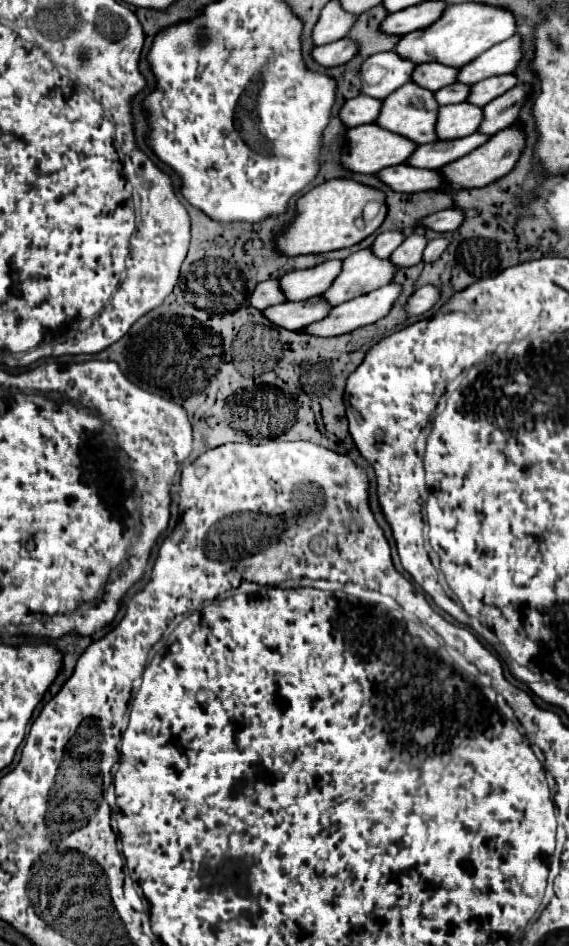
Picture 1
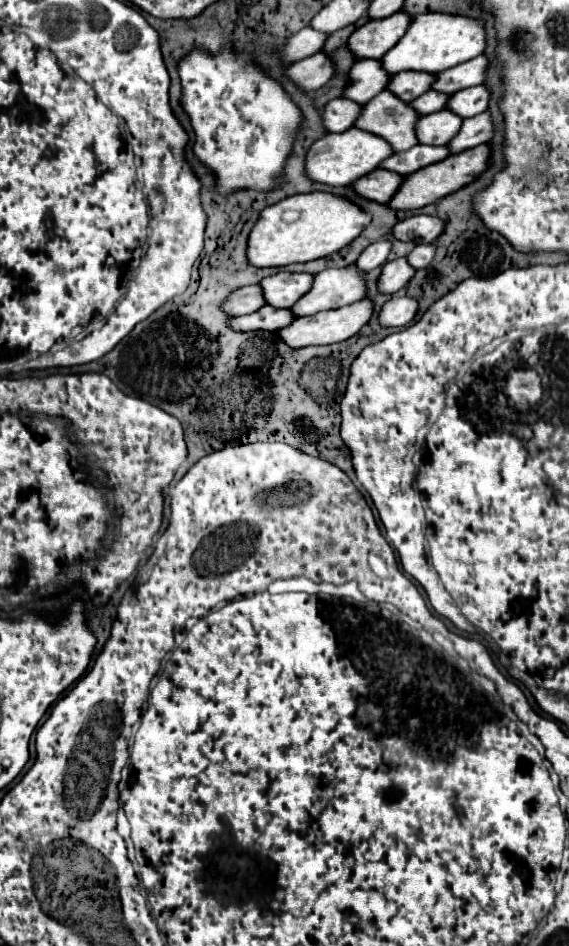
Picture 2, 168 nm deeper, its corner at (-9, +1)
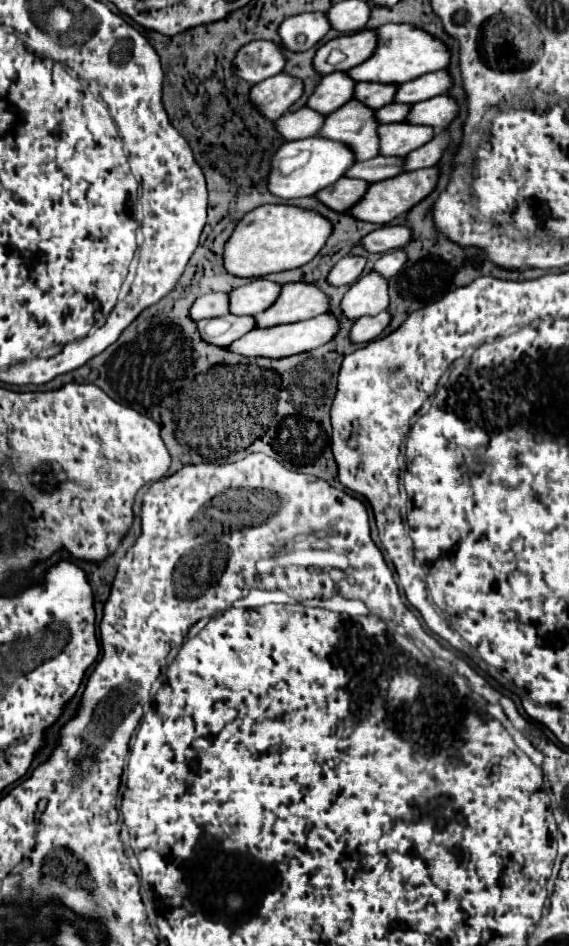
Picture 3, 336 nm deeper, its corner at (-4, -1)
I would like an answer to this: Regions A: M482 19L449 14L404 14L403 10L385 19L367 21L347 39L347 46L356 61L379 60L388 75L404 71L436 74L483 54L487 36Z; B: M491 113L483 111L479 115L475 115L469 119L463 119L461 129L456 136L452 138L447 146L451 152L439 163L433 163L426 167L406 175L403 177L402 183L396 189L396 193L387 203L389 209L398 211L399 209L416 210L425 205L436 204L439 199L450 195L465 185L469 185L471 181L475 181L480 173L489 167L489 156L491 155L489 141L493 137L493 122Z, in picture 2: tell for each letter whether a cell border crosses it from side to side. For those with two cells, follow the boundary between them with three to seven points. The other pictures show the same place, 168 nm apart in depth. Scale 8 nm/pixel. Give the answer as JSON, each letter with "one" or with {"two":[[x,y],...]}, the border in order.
{"A":{"two":[[412,15],[407,29],[378,59]]},"B":{"two":[[487,144],[477,144],[451,154]]}}

